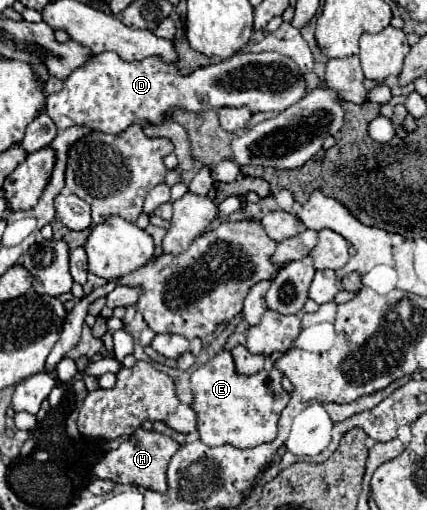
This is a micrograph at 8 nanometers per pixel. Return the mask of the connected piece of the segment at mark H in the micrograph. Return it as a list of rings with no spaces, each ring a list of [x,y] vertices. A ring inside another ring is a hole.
[[[138,428],[130,438],[126,438],[116,450],[110,450],[96,466],[94,466],[94,476],[98,478],[106,478],[120,484],[136,484],[154,492],[164,494],[168,490],[166,484],[166,466],[170,462],[170,458],[176,454],[178,450],[178,442],[174,442],[170,436],[166,434],[158,434],[154,430],[144,430]]]

